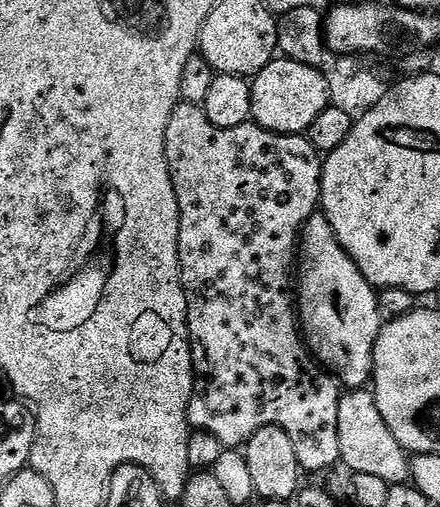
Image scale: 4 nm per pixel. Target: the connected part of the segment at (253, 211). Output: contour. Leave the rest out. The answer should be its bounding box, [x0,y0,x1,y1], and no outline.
[164,102,342,473]

